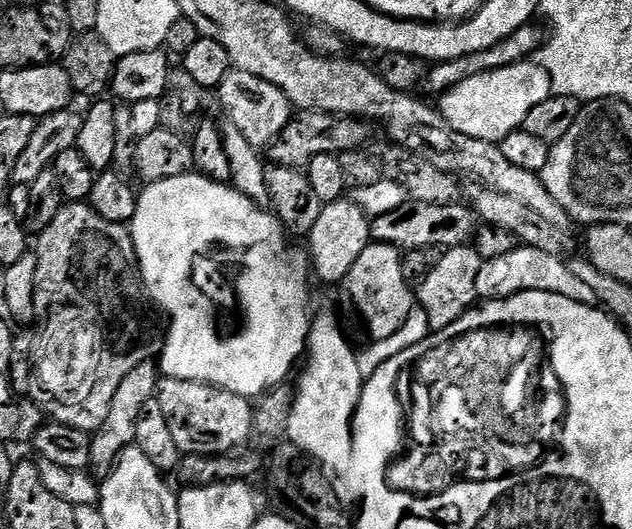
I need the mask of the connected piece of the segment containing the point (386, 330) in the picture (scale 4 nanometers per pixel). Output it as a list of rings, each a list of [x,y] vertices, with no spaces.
[[[371,243],[355,259],[355,267],[347,271],[345,280],[339,286],[341,305],[365,328],[370,342],[387,339],[395,335],[399,327],[408,320],[408,313],[415,306],[415,293],[405,282],[405,265],[401,262],[402,250],[393,245]]]

